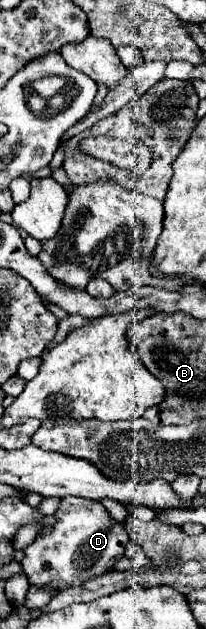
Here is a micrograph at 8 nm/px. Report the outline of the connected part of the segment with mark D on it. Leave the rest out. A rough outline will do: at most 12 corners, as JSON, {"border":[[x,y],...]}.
{"border":[[61,499],[21,561],[57,591],[107,573],[131,535],[93,499]]}

